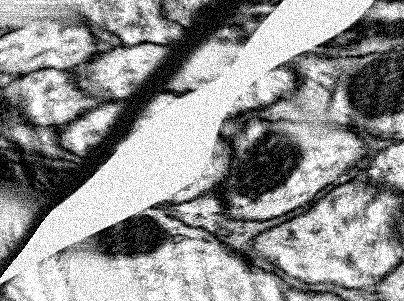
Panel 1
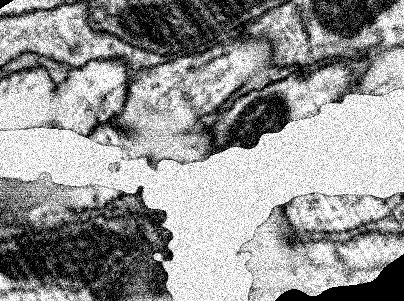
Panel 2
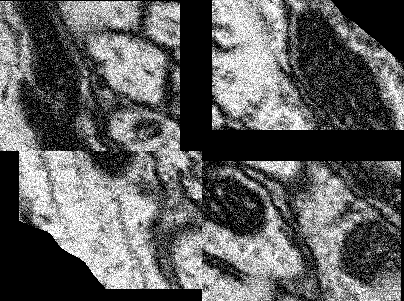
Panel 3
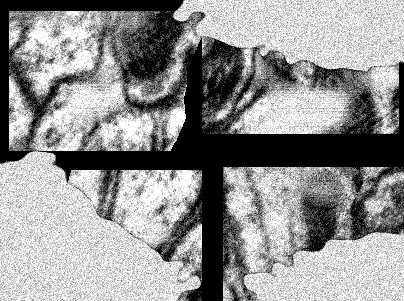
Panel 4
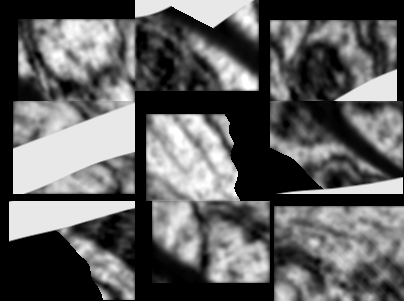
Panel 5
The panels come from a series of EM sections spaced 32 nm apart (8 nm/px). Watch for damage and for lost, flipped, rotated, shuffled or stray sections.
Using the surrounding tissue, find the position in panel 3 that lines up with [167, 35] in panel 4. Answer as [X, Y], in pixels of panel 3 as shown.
[336, 45]

